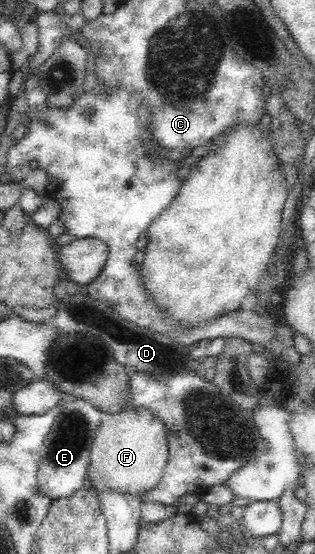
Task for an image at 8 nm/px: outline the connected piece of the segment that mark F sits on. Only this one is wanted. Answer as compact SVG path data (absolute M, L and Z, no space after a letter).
M134 408L117 413L102 412L100 421L89 455L90 485L98 491L109 489L142 498L158 485L167 465L169 447L164 424L147 410Z

